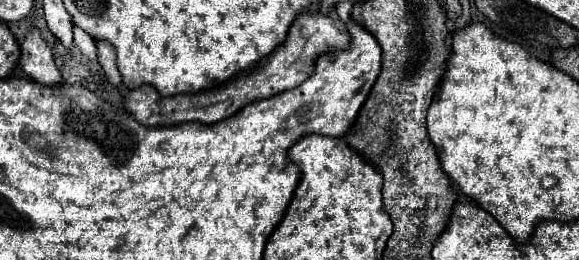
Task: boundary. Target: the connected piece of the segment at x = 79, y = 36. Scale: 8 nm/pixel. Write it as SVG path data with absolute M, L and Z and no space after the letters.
M73 28L73 32L75 32L75 44L77 44L77 48L81 50L81 54L87 58L87 60L91 60L91 62L97 62L99 60L99 54L97 54L97 44L95 44L95 40L87 34L87 32L83 32L81 28Z

